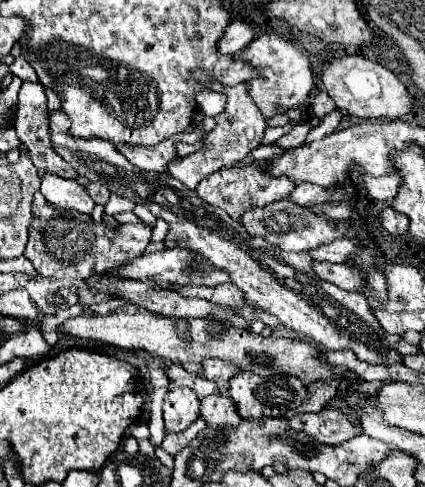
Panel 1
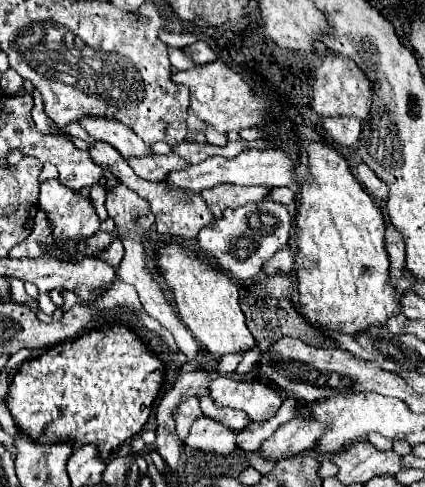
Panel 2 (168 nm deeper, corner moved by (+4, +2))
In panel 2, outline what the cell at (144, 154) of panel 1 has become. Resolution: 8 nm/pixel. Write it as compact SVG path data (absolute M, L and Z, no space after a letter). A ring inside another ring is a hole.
M81 117L77 121L91 137L113 145L123 157L131 155L151 155L151 149L137 137L133 129L127 129L121 121L109 117Z

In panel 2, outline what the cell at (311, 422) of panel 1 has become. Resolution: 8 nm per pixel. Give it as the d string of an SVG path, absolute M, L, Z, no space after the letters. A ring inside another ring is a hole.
M291 419L283 423L267 441L263 441L259 455L269 461L285 459L297 453L303 453L305 449L313 449L317 439L323 435L327 427L319 421L307 419Z

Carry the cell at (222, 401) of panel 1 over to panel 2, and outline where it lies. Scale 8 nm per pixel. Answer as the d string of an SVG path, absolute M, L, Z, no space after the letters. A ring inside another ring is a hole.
M201 417L193 423L185 445L205 455L229 455L235 451L235 433L209 417Z

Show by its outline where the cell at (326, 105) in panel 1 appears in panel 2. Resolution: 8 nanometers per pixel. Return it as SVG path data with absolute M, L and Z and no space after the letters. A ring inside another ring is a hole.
M325 117L321 119L323 129L343 147L353 147L361 133L361 121L357 117Z

